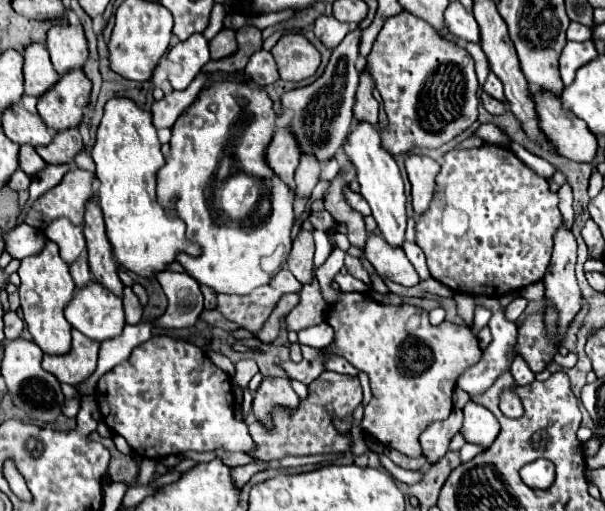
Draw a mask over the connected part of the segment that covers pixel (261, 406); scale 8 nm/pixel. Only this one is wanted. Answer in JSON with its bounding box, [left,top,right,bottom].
[253,377,299,417]

